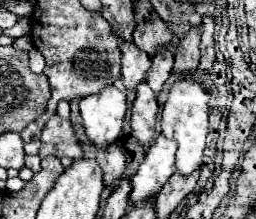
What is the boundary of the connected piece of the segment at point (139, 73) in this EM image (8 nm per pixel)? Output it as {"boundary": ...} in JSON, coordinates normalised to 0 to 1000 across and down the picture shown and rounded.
{"boundary":[[[516,196],[469,205],[477,233],[477,388],[508,416],[539,397],[539,379],[570,370],[586,315],[586,260]]]}

